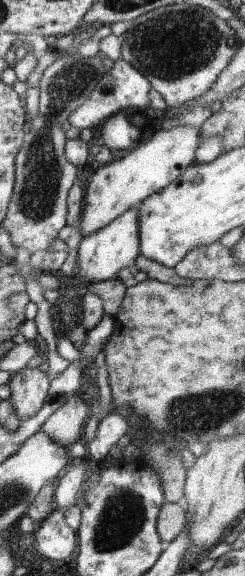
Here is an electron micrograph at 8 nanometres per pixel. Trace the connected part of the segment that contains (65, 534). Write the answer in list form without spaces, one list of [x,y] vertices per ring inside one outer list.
[[[64,508],[54,509],[32,533],[34,544],[31,550],[50,560],[69,560],[77,555],[77,531],[64,519]]]

